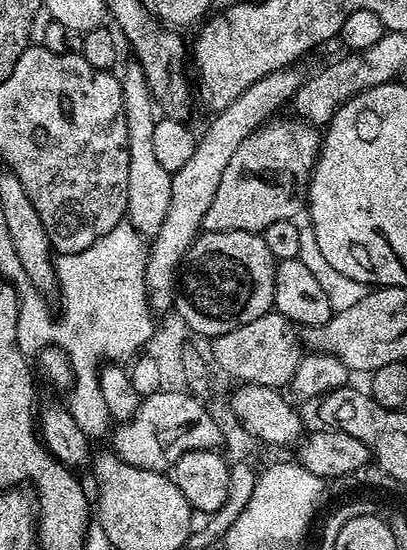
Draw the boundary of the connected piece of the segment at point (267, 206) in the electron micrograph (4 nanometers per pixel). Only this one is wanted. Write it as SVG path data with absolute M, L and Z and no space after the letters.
M273 118L238 145L223 170L214 201L207 209L204 231L254 231L263 233L274 221L296 219L305 210L308 182L316 168L322 135L313 124L292 119Z

